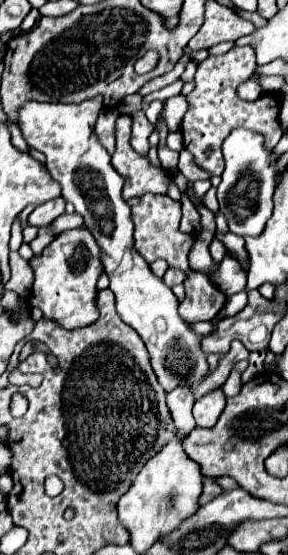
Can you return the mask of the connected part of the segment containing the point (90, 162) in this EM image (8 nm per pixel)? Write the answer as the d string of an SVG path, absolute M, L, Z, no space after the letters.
M91 98L81 104L43 104L43 102L27 102L23 108L17 112L17 126L27 140L27 144L33 150L39 150L47 158L47 170L55 182L61 184L63 188L63 198L75 206L75 212L79 212L85 218L85 226L91 228L91 234L95 236L99 248L103 250L103 266L111 282L111 290L117 298L117 312L125 324L129 324L145 342L145 348L151 358L153 372L163 386L165 392L171 392L175 386L193 386L203 376L209 372L207 356L201 350L201 336L179 316L177 306L179 300L163 284L161 278L157 278L151 270L149 264L135 252L133 248L133 222L131 222L131 208L123 200L121 190L123 190L123 178L113 170L111 166L111 156L107 150L99 144L97 136L93 134L97 116L103 108L103 100Z

